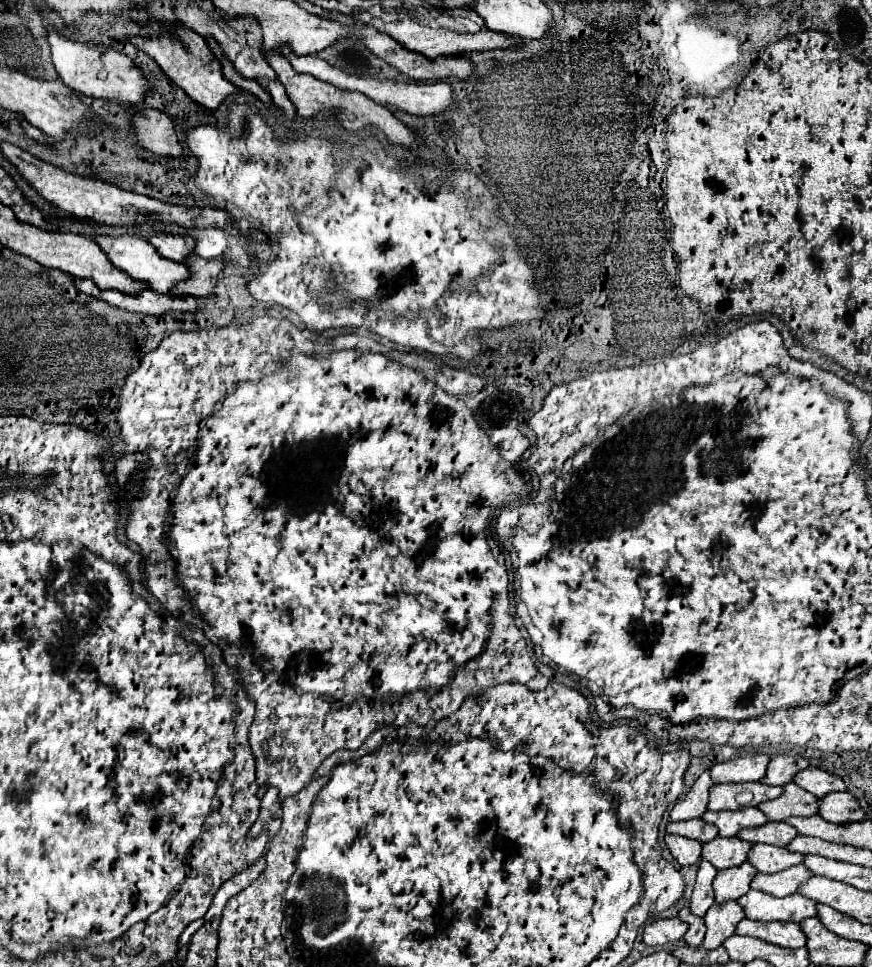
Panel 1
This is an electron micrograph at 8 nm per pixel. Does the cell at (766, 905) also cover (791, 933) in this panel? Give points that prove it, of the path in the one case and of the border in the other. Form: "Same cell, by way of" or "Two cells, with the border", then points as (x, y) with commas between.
Two cells, with the border (746, 917), (750, 918), (751, 920), (758, 920), (763, 922), (779, 921), (794, 922), (800, 924)

